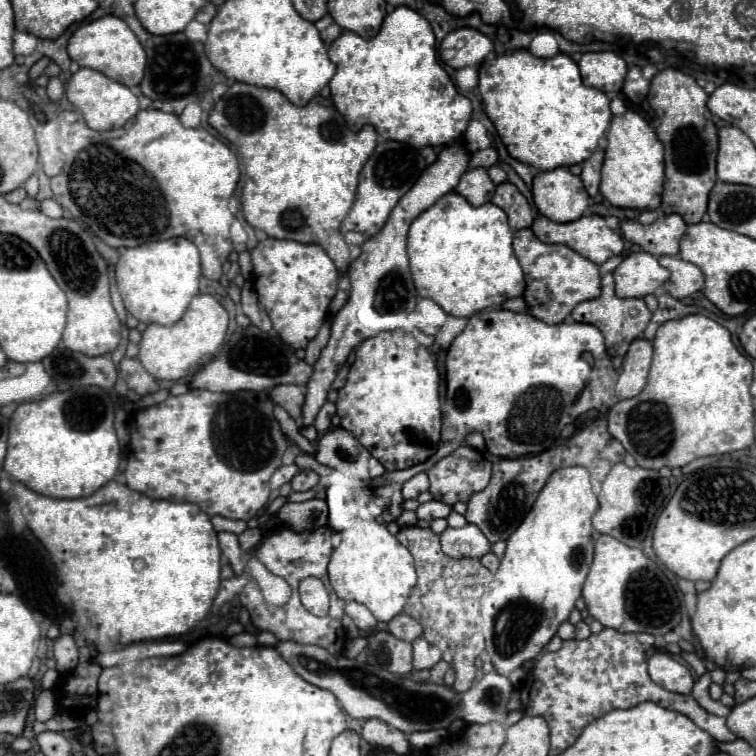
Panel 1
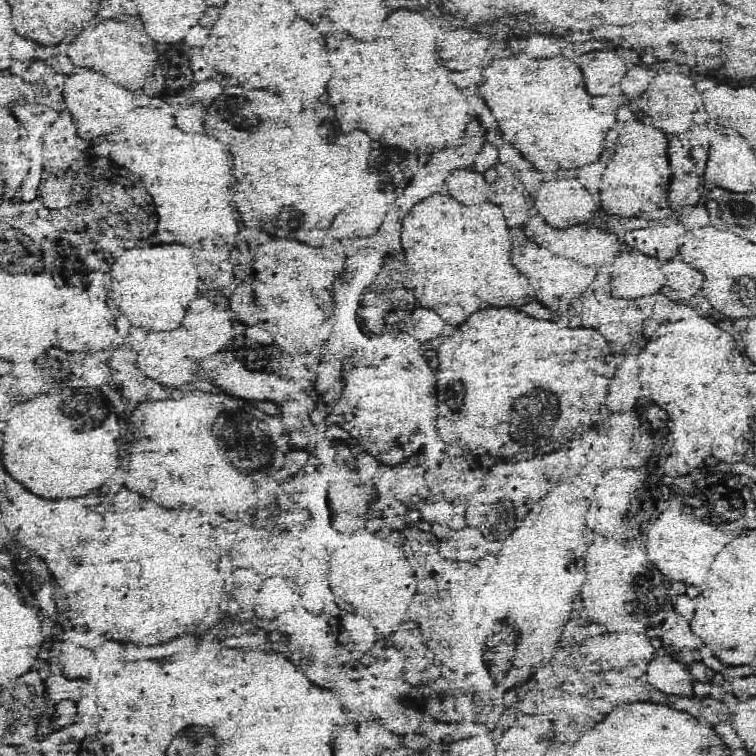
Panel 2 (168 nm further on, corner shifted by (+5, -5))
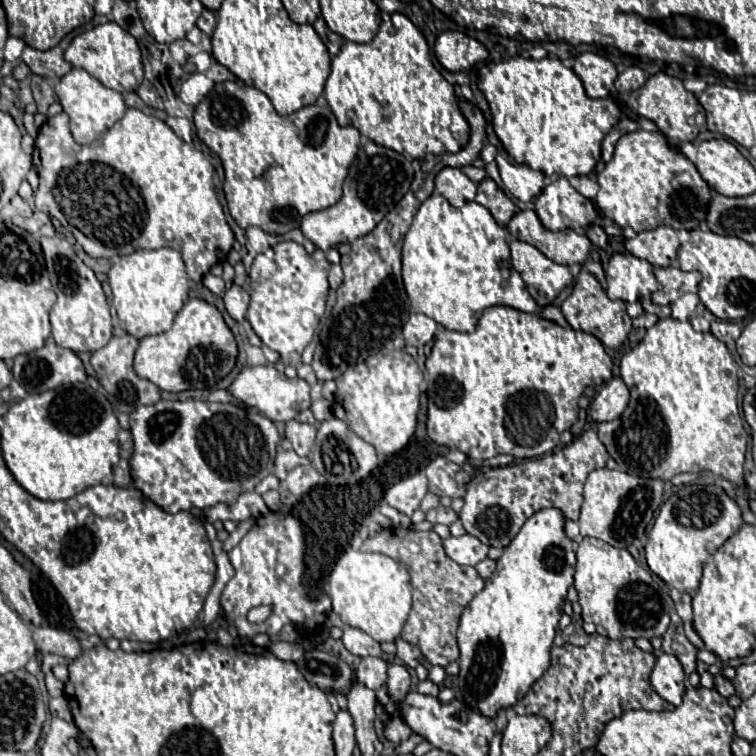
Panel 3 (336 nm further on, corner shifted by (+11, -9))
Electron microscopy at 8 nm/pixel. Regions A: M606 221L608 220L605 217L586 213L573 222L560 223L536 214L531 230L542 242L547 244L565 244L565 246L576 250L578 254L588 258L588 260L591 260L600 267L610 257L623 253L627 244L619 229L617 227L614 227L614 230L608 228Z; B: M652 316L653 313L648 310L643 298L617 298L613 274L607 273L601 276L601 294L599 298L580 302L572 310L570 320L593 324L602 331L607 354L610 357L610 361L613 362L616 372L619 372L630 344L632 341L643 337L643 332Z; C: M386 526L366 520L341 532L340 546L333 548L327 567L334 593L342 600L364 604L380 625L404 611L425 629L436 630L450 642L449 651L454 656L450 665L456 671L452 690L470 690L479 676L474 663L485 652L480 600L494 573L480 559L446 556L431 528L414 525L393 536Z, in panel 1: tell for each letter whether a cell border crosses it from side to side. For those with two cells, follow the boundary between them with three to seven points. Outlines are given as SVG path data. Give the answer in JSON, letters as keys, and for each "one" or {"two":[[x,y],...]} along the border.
{"A":"one","B":"one","C":{"two":[[394,537],[409,551],[413,558],[416,573],[415,583],[407,595],[403,610]]}}

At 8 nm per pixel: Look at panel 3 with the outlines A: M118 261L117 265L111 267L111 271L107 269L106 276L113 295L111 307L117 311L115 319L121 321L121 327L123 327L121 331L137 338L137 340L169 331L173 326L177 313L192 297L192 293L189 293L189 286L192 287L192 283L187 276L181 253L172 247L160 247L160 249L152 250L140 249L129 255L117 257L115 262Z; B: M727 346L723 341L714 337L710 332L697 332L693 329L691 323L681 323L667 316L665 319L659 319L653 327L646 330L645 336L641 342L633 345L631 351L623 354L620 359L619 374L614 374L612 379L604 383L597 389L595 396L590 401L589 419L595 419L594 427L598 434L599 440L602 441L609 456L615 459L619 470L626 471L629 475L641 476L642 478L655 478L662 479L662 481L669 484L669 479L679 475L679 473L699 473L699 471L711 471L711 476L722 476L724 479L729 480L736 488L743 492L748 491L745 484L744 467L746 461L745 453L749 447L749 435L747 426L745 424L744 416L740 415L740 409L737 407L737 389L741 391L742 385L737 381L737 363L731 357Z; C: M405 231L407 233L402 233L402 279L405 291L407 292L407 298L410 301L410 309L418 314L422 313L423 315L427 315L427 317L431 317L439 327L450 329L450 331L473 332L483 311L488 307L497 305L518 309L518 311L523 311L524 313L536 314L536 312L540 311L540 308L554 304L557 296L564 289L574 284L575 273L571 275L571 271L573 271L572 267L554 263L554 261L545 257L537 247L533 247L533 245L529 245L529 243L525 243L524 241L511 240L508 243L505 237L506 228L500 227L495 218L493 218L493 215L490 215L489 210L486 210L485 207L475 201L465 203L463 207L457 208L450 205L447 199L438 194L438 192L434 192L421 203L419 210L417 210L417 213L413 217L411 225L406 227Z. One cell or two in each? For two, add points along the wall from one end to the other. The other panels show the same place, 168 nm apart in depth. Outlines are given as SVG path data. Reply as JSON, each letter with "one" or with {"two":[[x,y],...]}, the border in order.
{"A":"one","B":{"two":[[618,374],[629,391],[626,407],[616,419],[595,423]]},"C":{"two":[[509,243],[510,262],[539,308]]}}

